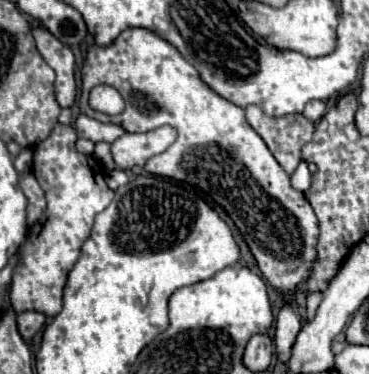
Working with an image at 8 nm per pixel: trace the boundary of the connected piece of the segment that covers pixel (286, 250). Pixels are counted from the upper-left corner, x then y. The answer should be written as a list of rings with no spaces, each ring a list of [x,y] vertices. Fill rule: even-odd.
[[[127,28],[123,30],[113,44],[109,46],[89,46],[83,68],[81,68],[81,80],[83,90],[79,98],[79,110],[91,118],[99,118],[109,124],[117,124],[127,132],[149,132],[161,126],[173,126],[177,130],[177,140],[159,156],[151,158],[145,164],[145,170],[149,174],[157,176],[169,176],[175,180],[183,180],[195,186],[203,186],[205,192],[221,204],[235,226],[245,236],[245,242],[249,244],[263,276],[271,282],[273,288],[281,292],[281,296],[287,300],[297,284],[307,280],[311,262],[315,260],[315,246],[319,238],[319,220],[315,216],[315,210],[311,204],[303,198],[303,194],[289,184],[287,172],[279,166],[279,162],[269,152],[267,144],[259,138],[259,134],[247,124],[243,108],[227,102],[223,96],[215,94],[199,76],[199,72],[179,54],[179,50],[169,44],[167,40],[159,38],[155,32],[147,28]],[[99,84],[109,84],[125,100],[125,112],[119,116],[105,116],[89,108],[87,96],[91,88]]]

